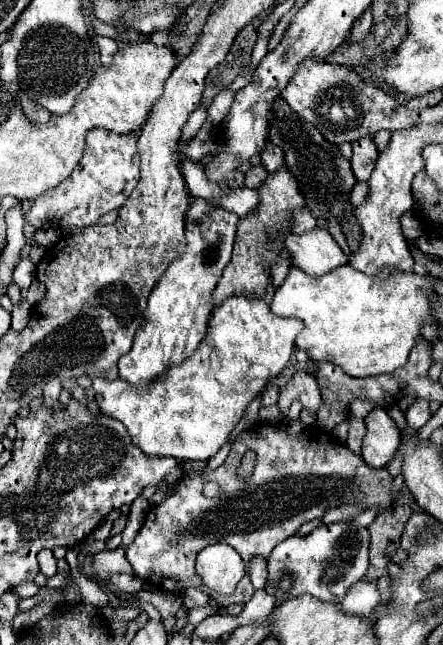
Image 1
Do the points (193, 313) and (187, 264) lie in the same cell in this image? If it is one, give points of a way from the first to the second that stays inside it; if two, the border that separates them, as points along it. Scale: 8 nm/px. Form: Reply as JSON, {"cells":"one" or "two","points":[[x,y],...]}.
{"cells":"one","points":[[191,296]]}

